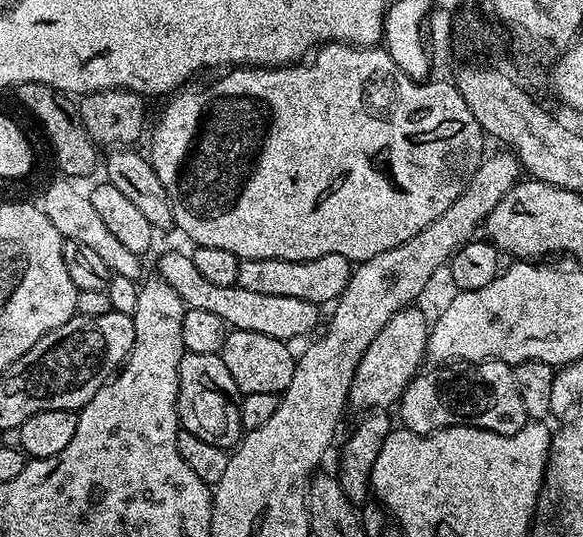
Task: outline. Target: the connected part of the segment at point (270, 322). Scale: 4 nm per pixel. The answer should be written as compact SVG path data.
M185 250L166 251L158 259L157 274L180 296L186 307L208 309L226 322L227 328L236 331L264 333L264 337L276 337L283 341L306 335L318 323L319 304L309 303L300 297L272 297L272 293L252 293L237 285L212 285L212 281L200 277L192 257Z

